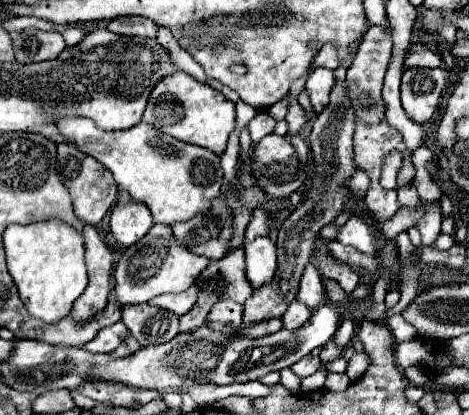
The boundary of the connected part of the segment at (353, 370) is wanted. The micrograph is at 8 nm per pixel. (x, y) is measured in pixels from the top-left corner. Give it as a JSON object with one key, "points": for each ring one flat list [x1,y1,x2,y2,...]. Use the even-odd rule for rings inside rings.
{"points":[[354,353,354,355,350,357,350,361,348,361,346,375,348,375,352,381,356,381,356,379,362,377,362,373,368,369,368,365,370,365,370,357,368,357,366,353]]}

